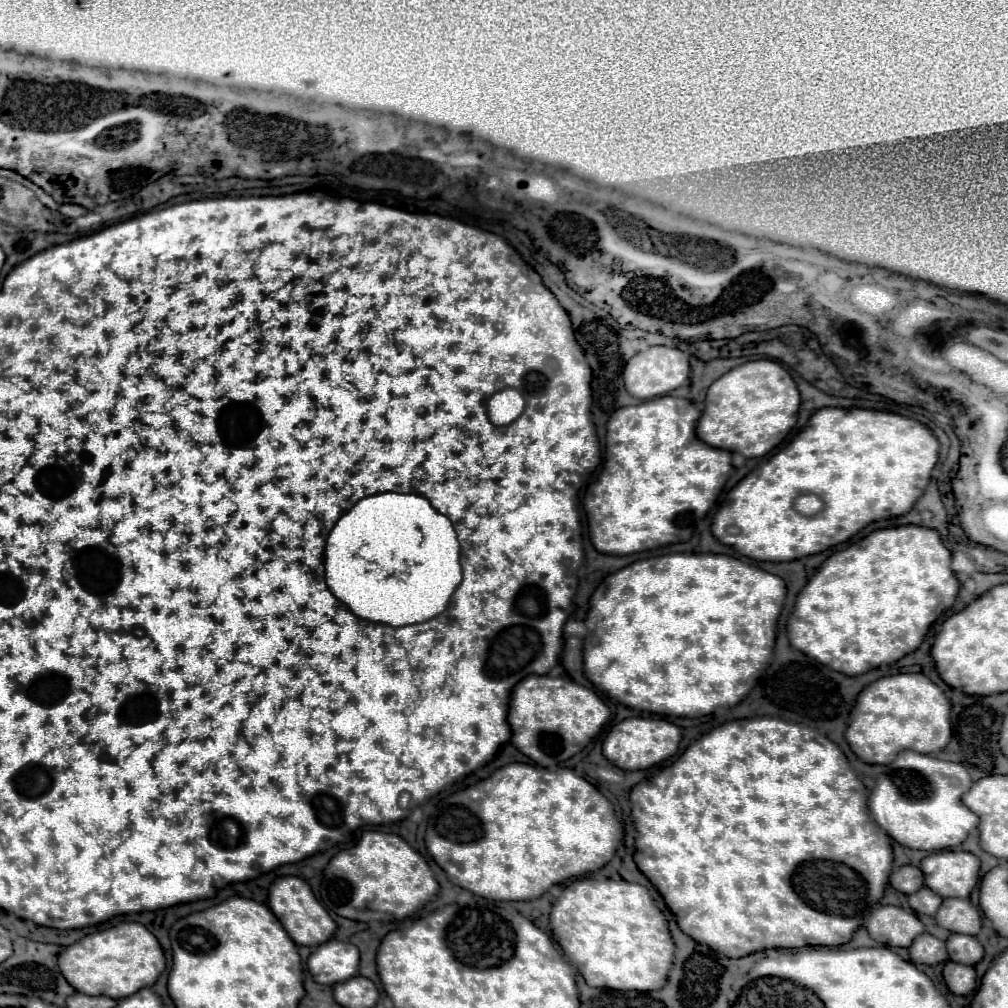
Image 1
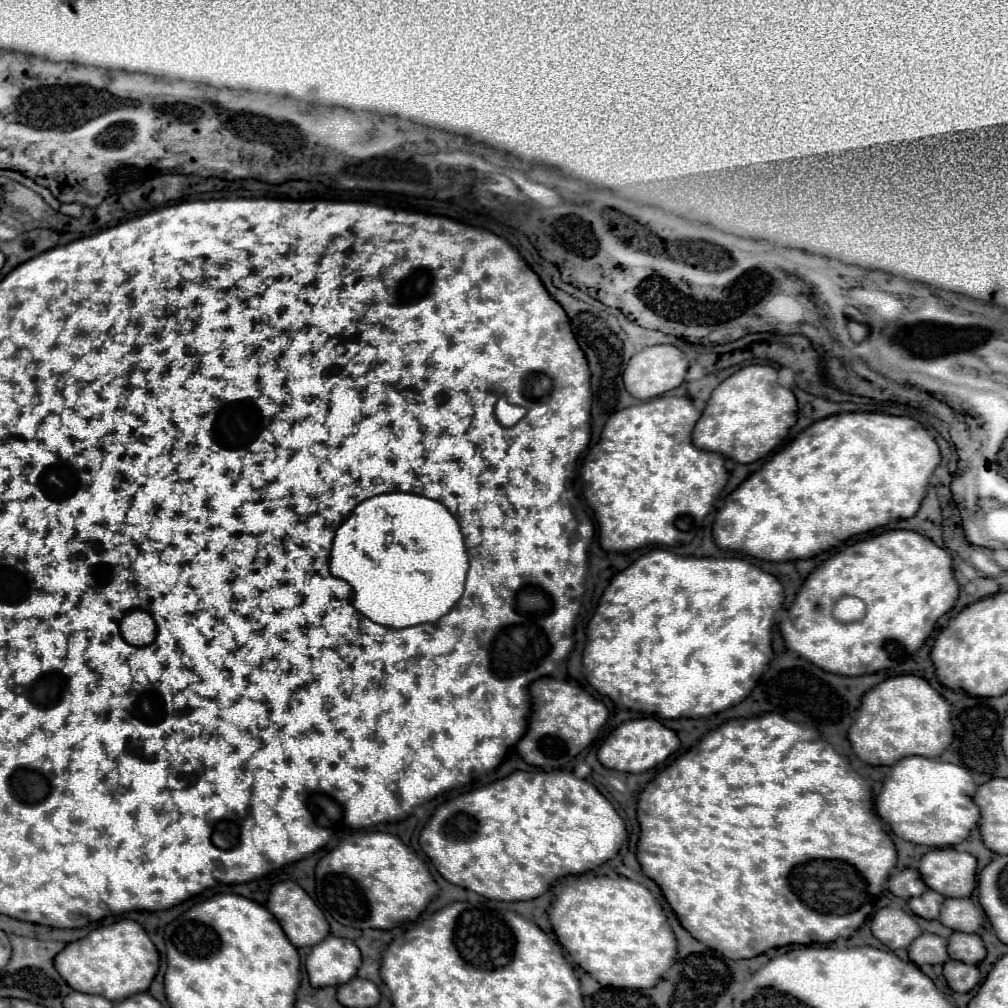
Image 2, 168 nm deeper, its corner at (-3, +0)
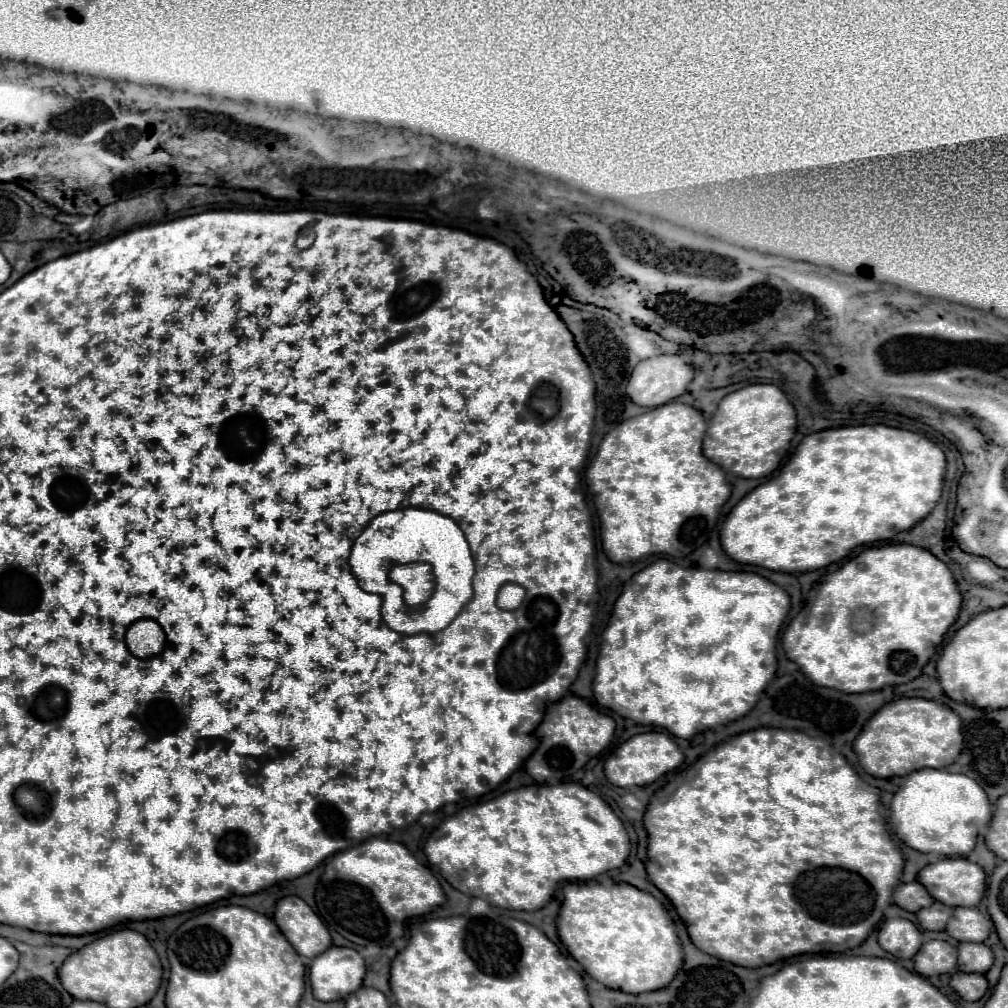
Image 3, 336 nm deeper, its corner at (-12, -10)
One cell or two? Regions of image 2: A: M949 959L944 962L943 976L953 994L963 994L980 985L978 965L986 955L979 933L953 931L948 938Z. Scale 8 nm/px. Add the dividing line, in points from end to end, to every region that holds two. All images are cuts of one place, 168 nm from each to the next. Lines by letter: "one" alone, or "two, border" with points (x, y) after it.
A: two, border (949, 959), (963, 961), (977, 965)

